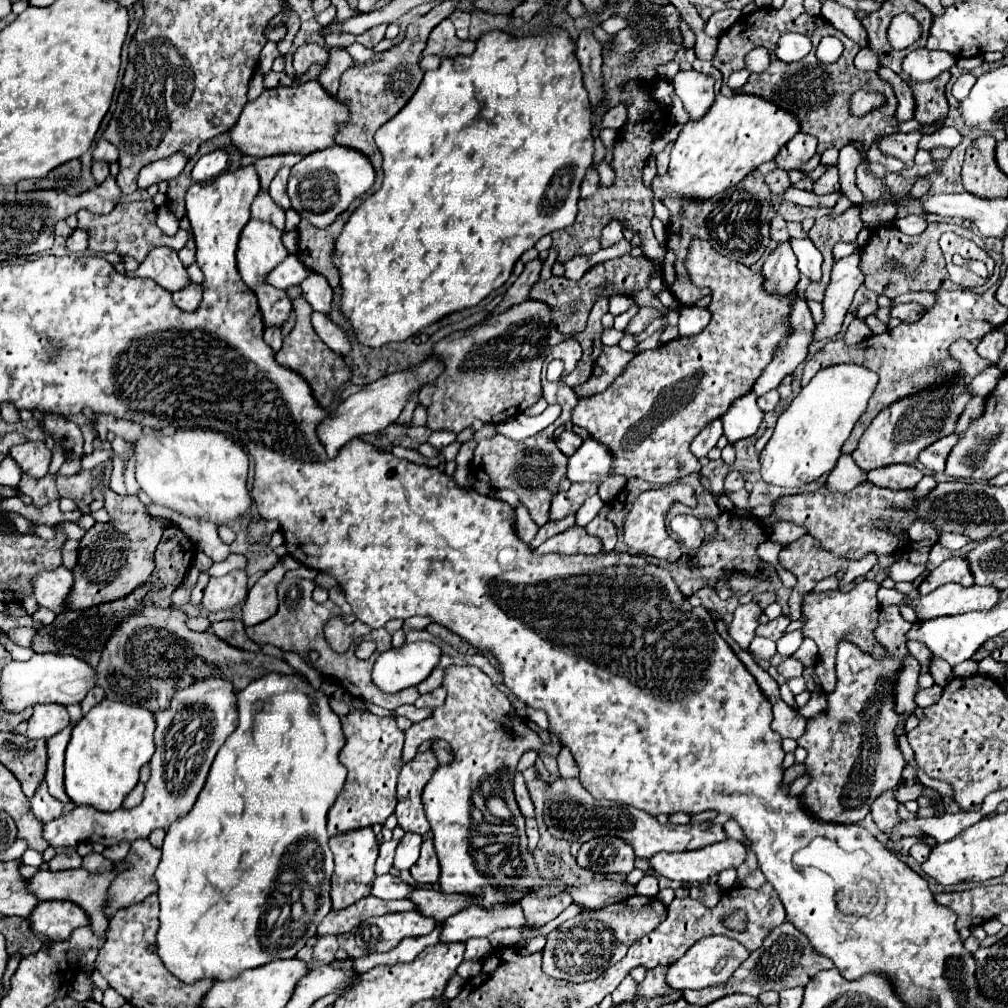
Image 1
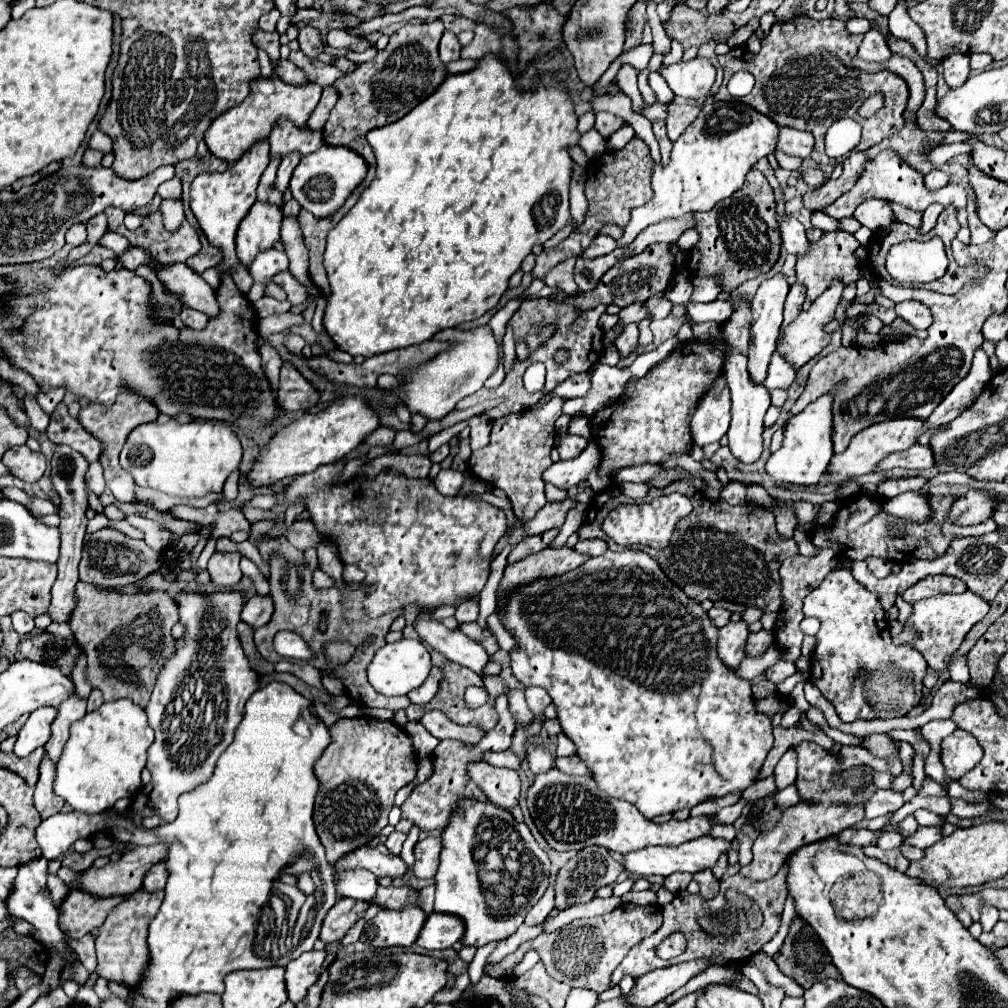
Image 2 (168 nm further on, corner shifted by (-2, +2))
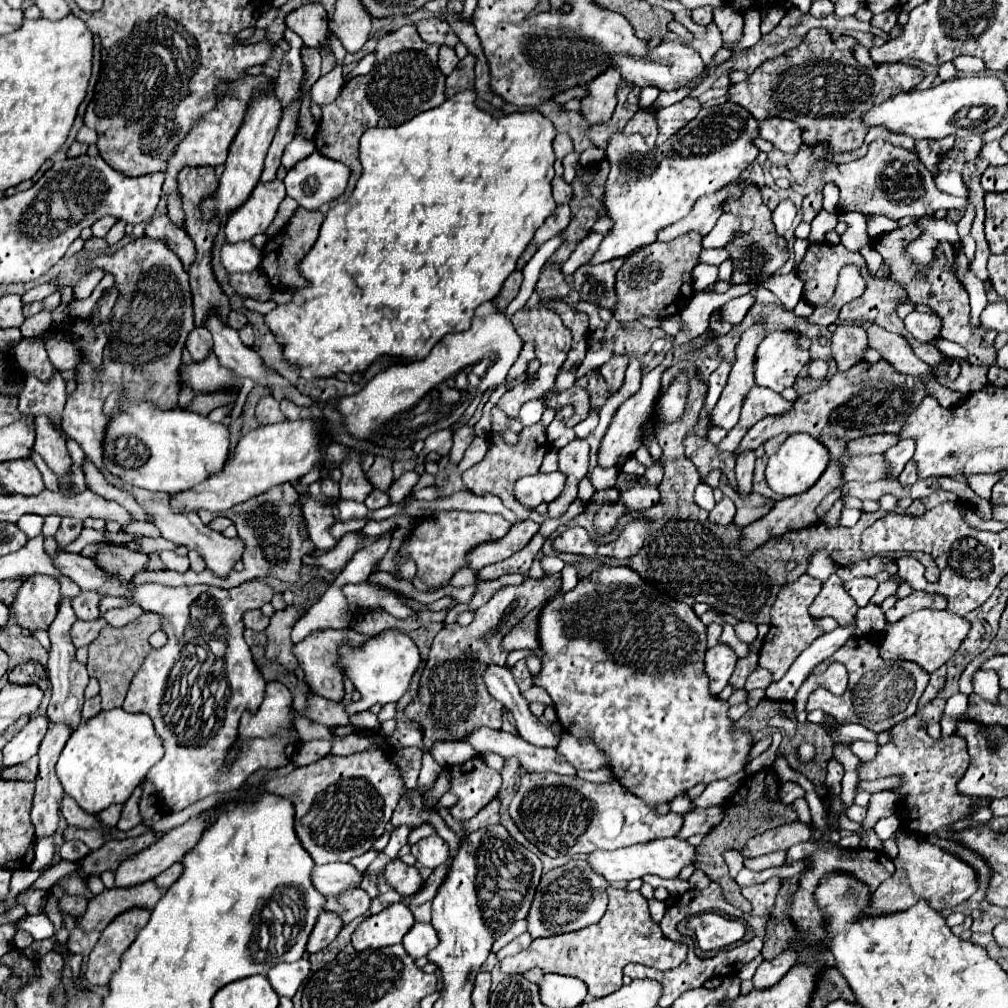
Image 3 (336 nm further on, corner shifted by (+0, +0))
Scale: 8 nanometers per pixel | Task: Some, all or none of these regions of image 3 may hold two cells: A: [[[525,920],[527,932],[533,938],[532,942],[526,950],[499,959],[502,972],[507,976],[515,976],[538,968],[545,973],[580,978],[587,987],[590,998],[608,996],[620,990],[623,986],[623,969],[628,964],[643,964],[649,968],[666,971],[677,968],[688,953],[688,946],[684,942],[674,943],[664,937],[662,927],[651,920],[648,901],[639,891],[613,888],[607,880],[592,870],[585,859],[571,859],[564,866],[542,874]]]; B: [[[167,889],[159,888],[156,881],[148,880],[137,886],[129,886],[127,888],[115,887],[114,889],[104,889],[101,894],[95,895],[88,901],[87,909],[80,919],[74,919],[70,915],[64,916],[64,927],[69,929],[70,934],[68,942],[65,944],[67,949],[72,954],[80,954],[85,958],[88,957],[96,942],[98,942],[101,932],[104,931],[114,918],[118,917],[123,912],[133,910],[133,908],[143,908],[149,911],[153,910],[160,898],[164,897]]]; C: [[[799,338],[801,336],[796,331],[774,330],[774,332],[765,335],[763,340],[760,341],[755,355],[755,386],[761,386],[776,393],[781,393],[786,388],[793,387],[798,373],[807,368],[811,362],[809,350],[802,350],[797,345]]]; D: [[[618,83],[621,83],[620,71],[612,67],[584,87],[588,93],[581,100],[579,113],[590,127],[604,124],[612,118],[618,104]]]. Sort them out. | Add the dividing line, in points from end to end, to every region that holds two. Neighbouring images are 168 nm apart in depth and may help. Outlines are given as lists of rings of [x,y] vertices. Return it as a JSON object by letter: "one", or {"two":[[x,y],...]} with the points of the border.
{"A":{"two":[[609,884],[605,890],[607,898],[605,912],[596,923],[576,931],[533,939]]},"B":{"two":[[76,920],[75,923],[81,929],[95,929],[100,932]]},"C":"one","D":"one"}

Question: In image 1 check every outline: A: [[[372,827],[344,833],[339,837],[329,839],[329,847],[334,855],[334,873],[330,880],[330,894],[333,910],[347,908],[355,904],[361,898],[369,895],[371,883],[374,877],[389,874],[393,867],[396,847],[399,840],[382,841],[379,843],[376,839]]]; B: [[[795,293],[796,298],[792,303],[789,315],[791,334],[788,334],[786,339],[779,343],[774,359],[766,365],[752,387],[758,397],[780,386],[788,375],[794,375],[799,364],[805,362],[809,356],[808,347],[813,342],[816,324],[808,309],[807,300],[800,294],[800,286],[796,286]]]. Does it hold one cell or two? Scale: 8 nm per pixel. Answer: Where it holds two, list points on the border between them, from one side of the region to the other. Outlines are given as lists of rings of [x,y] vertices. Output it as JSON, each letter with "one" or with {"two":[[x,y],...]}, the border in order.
{"A":{"two":[[379,843],[378,855],[374,864],[374,872],[377,875]]},"B":"one"}

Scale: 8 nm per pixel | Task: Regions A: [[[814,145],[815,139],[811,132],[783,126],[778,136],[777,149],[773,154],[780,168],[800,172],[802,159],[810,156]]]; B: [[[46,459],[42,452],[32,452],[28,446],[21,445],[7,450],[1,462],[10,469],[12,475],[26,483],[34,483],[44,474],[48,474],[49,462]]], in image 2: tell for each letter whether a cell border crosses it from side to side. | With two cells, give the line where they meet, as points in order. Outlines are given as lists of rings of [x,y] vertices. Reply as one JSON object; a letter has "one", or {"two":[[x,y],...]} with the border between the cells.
{"A":{"two":[[776,149],[784,153],[796,155],[801,159]]},"B":"one"}

